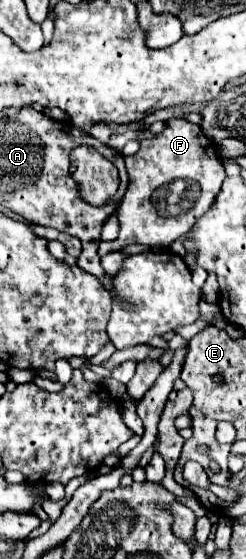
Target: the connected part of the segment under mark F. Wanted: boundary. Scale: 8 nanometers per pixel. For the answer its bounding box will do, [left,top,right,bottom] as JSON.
[99,120,226,258]

